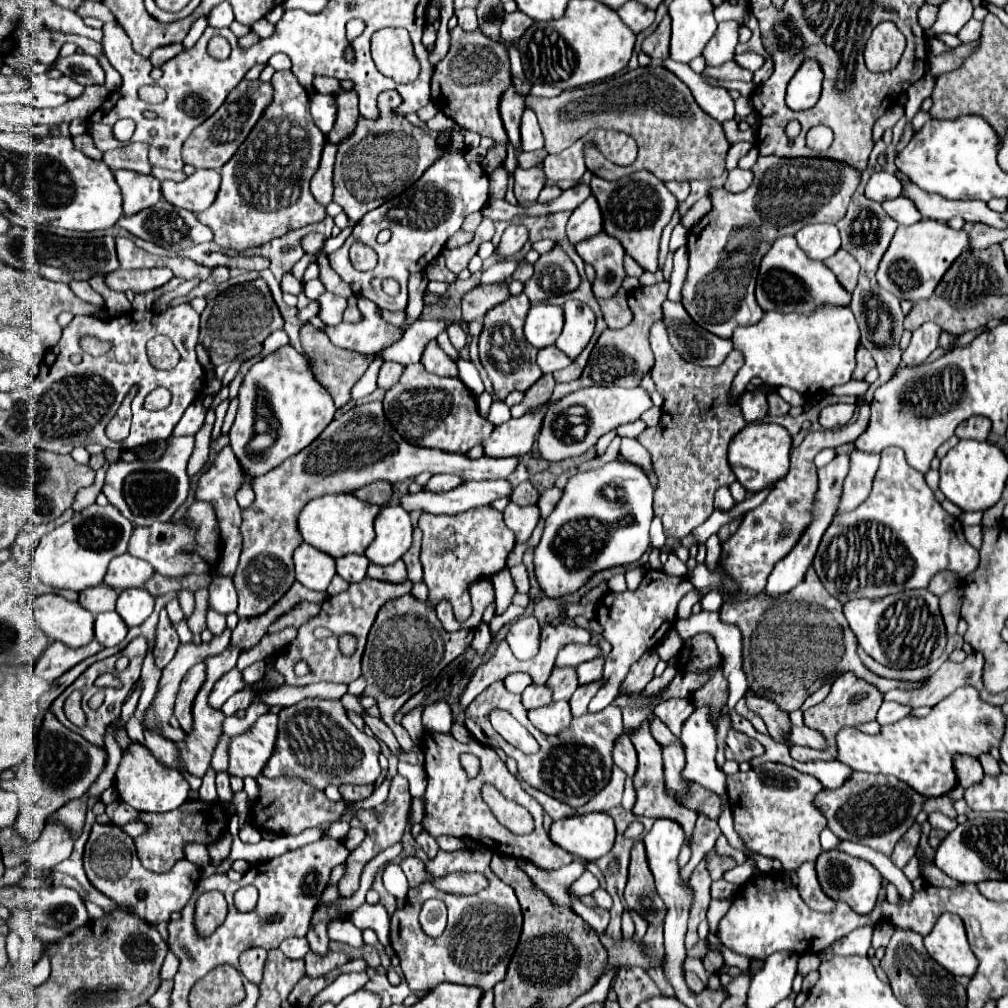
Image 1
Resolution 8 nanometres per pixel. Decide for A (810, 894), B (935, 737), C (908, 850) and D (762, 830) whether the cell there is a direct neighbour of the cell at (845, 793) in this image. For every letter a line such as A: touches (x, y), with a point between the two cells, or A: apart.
A: apart
B: touches (895, 777)
C: touches (899, 839)
D: touches (819, 808)

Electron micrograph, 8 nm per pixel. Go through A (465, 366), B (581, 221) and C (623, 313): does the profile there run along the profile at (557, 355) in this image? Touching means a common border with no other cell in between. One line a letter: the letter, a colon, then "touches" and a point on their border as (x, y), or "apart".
A: apart
B: apart
C: apart

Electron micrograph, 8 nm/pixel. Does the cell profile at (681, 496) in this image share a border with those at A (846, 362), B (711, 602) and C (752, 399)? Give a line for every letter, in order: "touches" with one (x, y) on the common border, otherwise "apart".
A: touches (735, 375)
B: apart
C: touches (741, 411)

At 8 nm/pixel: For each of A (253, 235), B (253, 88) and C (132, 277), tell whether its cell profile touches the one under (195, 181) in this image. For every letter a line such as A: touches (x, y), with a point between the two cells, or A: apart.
A: touches (215, 196)
B: touches (208, 168)
C: apart

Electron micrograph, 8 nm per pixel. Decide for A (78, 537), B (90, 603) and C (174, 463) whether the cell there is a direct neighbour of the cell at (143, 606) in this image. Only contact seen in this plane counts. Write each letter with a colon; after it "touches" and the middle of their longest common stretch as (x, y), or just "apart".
A: apart
B: touches (116, 600)
C: apart

